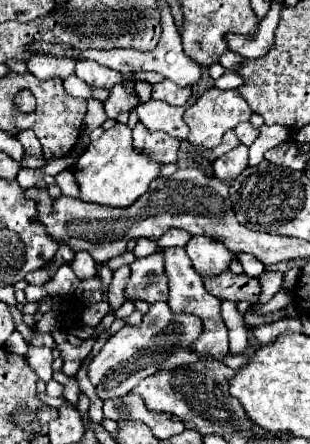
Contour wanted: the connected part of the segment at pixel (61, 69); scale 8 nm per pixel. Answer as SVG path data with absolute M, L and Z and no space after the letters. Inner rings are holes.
M42 55L38 59L30 59L30 63L26 63L28 71L32 75L36 75L38 79L46 81L46 79L66 79L74 73L74 59L60 59L60 57L52 57L52 55Z

